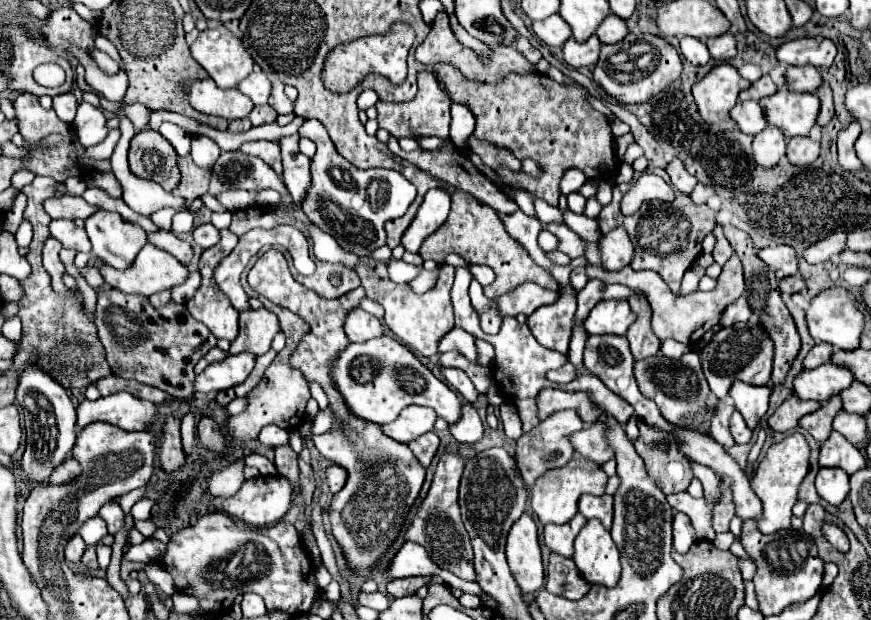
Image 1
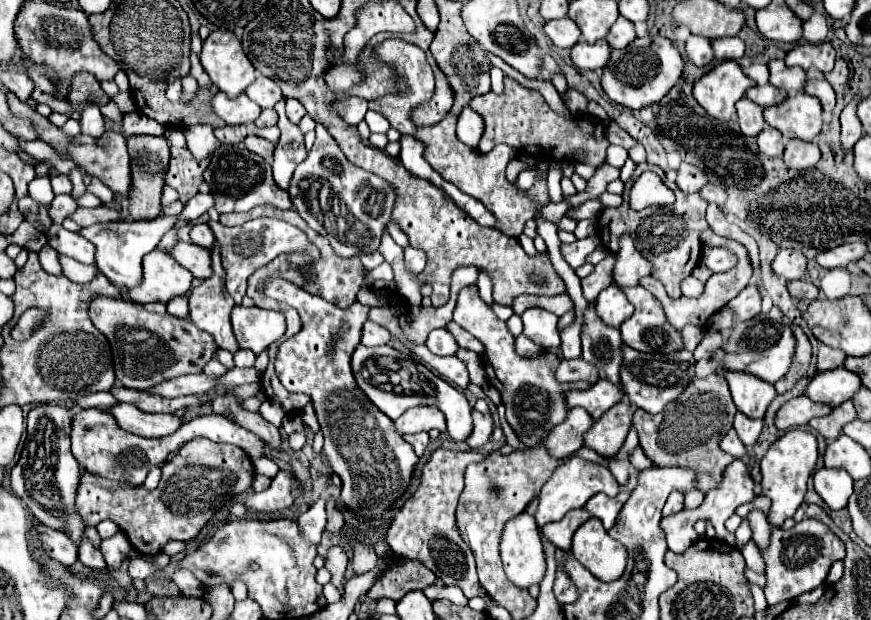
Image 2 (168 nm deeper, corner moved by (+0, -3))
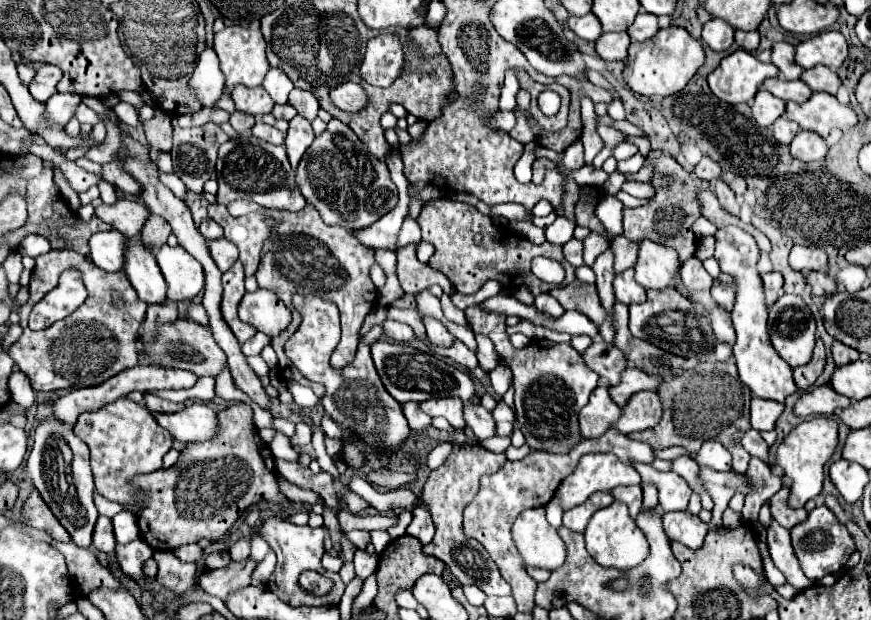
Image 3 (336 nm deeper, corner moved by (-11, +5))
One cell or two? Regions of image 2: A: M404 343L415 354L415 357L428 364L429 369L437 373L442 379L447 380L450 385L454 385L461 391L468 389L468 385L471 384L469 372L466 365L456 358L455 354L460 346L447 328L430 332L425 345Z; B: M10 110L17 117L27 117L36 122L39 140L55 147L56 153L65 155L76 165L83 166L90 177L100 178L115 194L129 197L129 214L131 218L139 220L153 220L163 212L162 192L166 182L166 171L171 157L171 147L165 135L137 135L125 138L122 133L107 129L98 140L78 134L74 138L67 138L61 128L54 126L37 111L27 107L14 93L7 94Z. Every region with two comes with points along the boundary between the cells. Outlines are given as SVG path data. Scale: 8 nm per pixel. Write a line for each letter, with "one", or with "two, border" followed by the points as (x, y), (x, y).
A: two, border (425, 344), (437, 355), (455, 355)
B: two, border (126, 138), (130, 171), (129, 196)

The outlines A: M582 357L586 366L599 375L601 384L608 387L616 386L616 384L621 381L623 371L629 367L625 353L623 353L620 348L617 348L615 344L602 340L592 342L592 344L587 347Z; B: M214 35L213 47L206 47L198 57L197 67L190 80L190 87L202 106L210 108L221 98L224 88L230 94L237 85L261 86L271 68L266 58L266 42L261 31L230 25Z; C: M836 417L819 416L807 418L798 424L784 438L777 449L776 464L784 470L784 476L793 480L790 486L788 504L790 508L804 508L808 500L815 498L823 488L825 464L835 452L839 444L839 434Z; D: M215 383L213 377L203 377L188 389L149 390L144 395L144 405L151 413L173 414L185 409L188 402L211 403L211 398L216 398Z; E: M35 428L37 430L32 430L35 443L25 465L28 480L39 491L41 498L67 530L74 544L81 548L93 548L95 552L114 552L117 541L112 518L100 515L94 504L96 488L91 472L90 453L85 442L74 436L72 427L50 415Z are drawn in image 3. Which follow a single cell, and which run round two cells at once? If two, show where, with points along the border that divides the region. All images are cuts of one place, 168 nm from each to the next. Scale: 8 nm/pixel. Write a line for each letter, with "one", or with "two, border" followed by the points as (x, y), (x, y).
A: one
B: two, border (213, 47), (212, 49), (219, 63), (219, 69), (224, 75), (224, 87)
C: one
D: two, border (147, 393), (167, 399), (186, 404)
E: two, border (100, 515), (95, 520), (92, 531), (92, 547)

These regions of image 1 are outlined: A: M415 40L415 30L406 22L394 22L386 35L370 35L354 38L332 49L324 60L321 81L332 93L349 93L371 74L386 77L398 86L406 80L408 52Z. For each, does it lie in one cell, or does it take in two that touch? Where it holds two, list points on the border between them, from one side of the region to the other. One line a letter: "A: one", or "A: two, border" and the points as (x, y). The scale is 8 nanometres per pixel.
A: one

